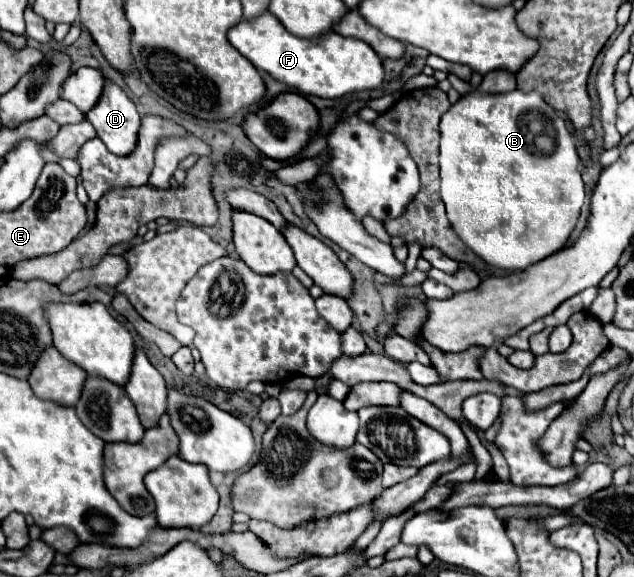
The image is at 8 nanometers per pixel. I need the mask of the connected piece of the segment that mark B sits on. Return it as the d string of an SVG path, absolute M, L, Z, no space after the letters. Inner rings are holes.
M471 91L467 95L463 95L457 103L451 105L451 109L447 109L447 113L443 115L439 123L440 130L440 147L439 147L439 168L440 168L440 195L443 197L443 203L447 207L447 219L453 225L453 229L459 233L459 237L467 243L467 247L471 247L483 261L487 261L489 265L497 267L497 269L525 269L549 255L553 255L555 251L559 251L565 241L569 239L577 219L579 219L579 211L585 199L585 189L583 189L583 179L581 179L581 161L575 149L575 141L573 135L567 129L565 119L561 119L557 115L557 111L543 101L541 93L537 91L509 91L509 93L483 93L483 91Z

